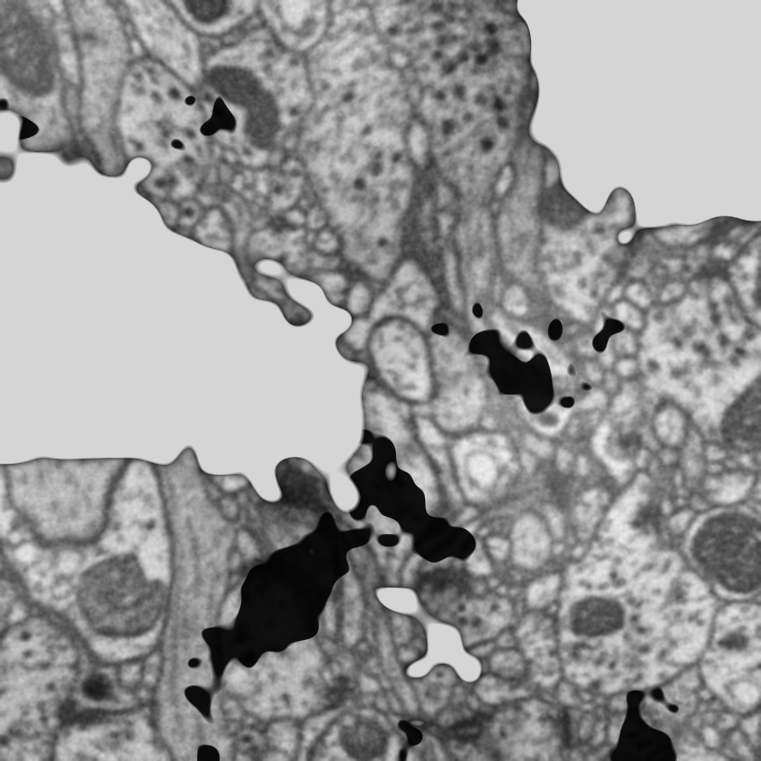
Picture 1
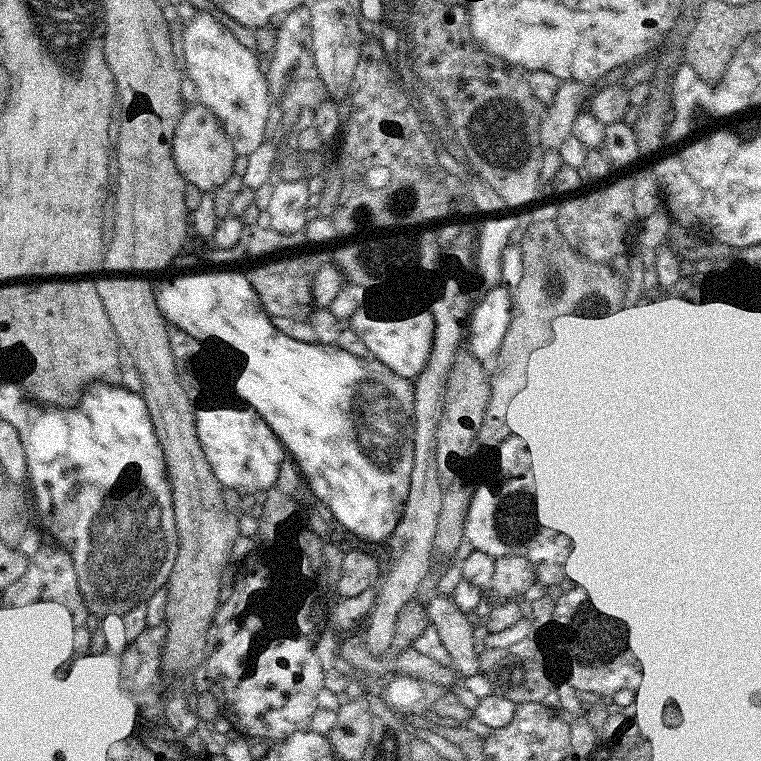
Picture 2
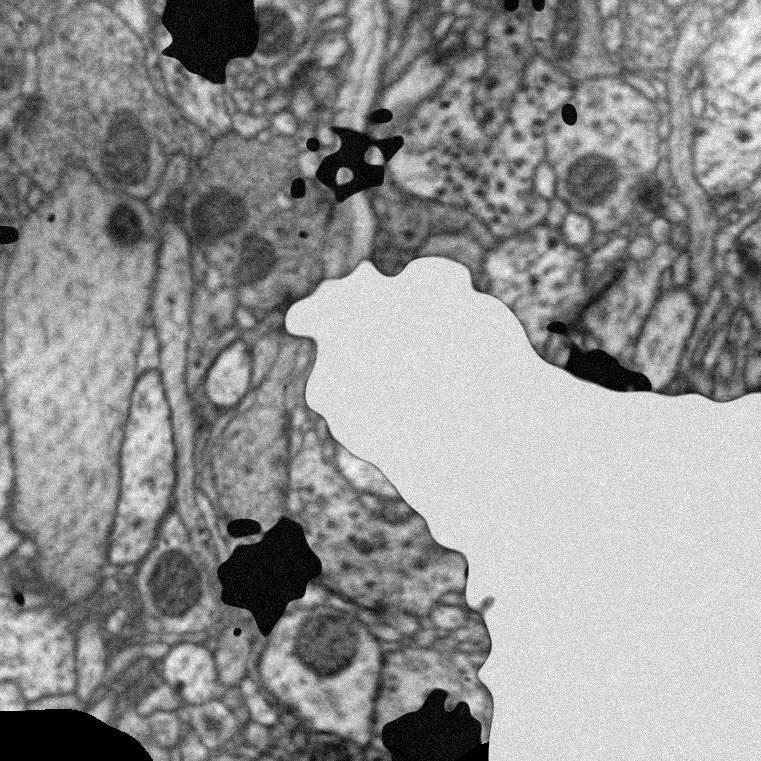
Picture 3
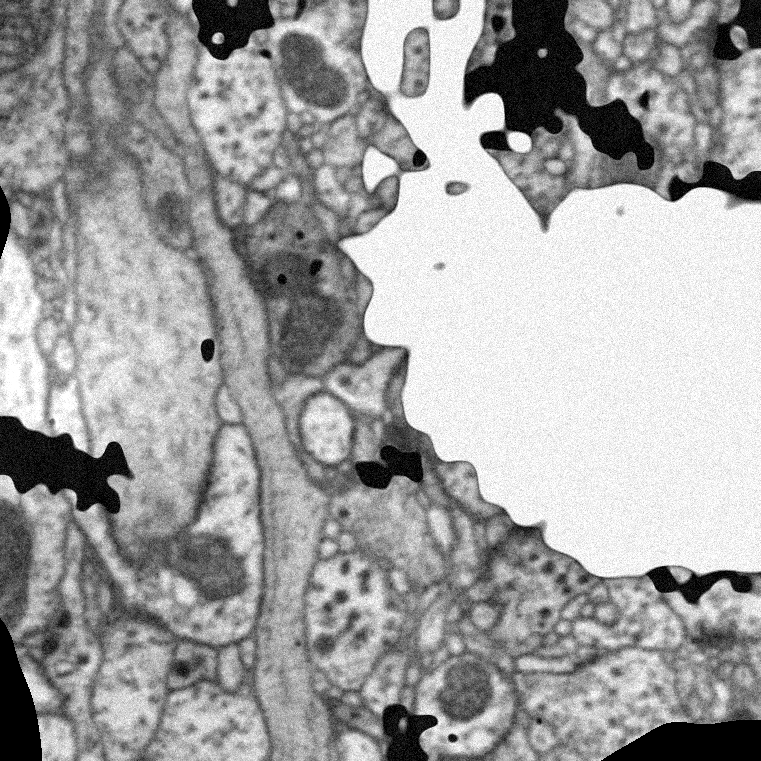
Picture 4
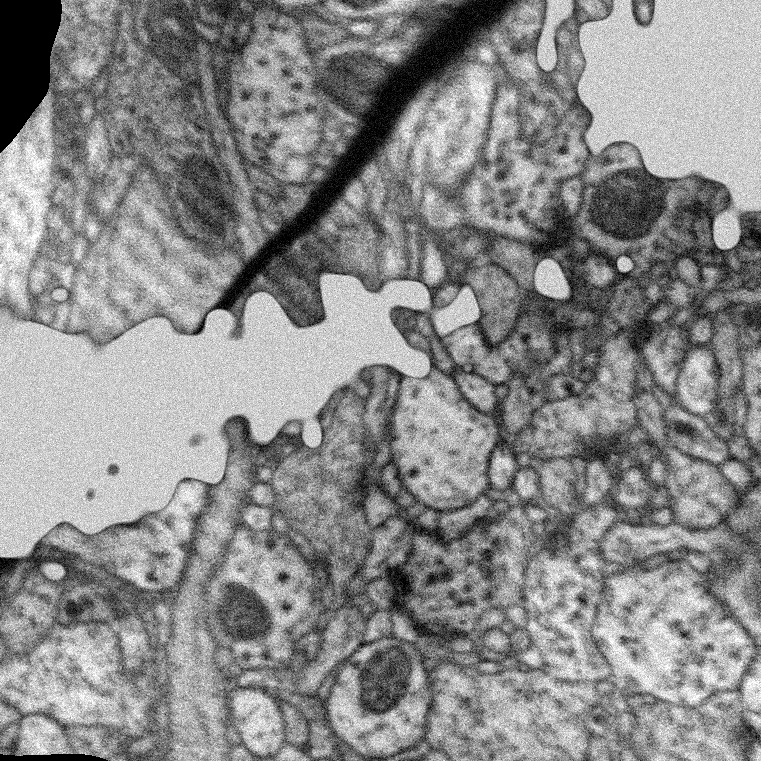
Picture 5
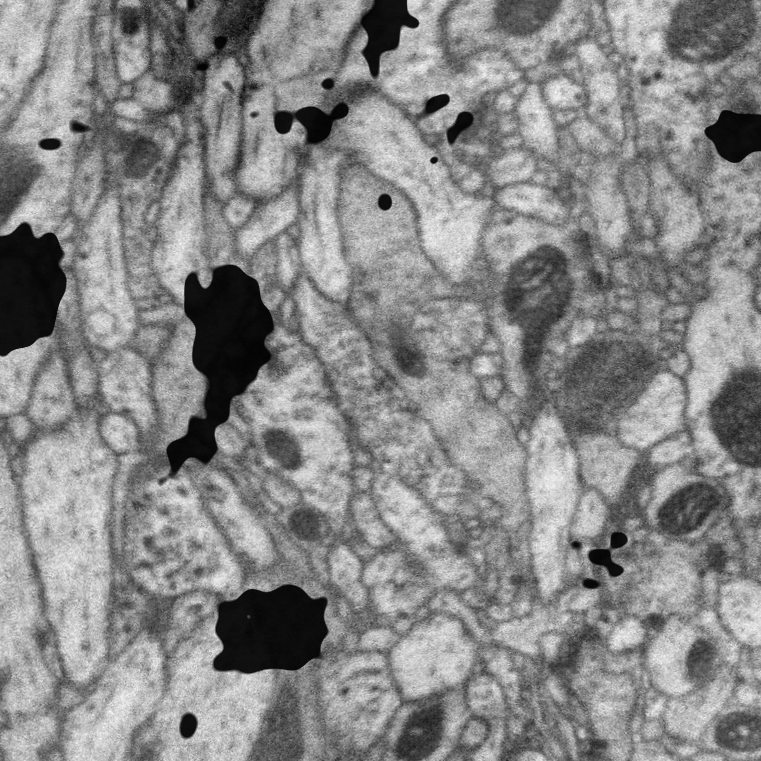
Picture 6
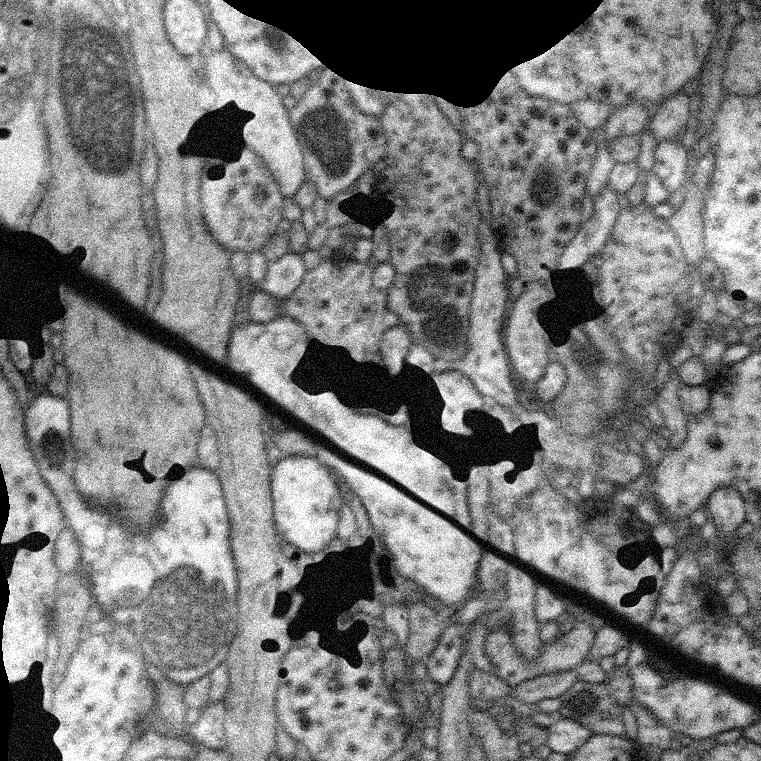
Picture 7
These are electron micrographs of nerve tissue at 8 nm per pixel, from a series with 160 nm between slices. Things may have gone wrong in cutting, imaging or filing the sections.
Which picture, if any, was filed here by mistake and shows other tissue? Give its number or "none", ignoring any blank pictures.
6

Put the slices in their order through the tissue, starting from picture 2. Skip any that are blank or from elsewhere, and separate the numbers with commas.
2, 7, 1, 4, 5, 3

